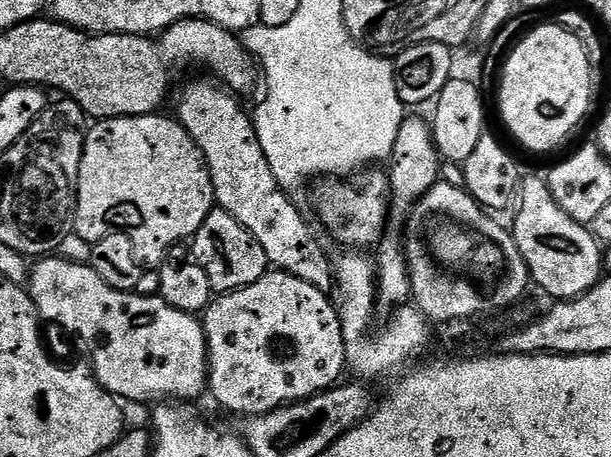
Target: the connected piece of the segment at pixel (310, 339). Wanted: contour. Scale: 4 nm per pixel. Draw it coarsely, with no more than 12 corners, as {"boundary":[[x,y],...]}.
{"boundary":[[289,272],[202,313],[207,391],[240,418],[341,383],[329,293]]}

